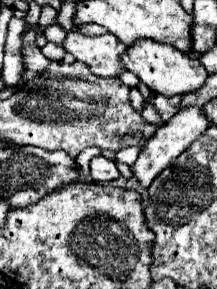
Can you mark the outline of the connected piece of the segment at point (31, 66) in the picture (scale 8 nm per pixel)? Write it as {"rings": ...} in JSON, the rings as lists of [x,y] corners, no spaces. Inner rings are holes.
{"rings":[[[22,42],[22,62],[24,62],[24,74],[22,74],[24,80],[32,80],[40,72],[44,72],[46,66],[50,64],[50,60],[44,58],[44,54],[36,44],[26,42]]]}

